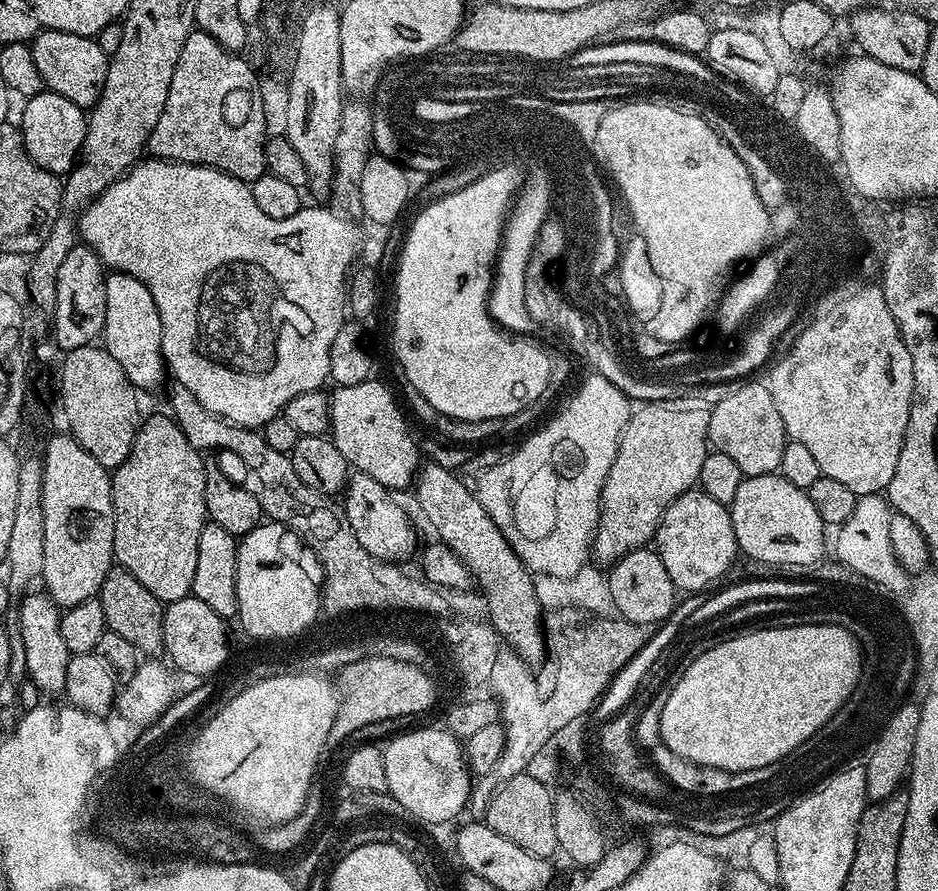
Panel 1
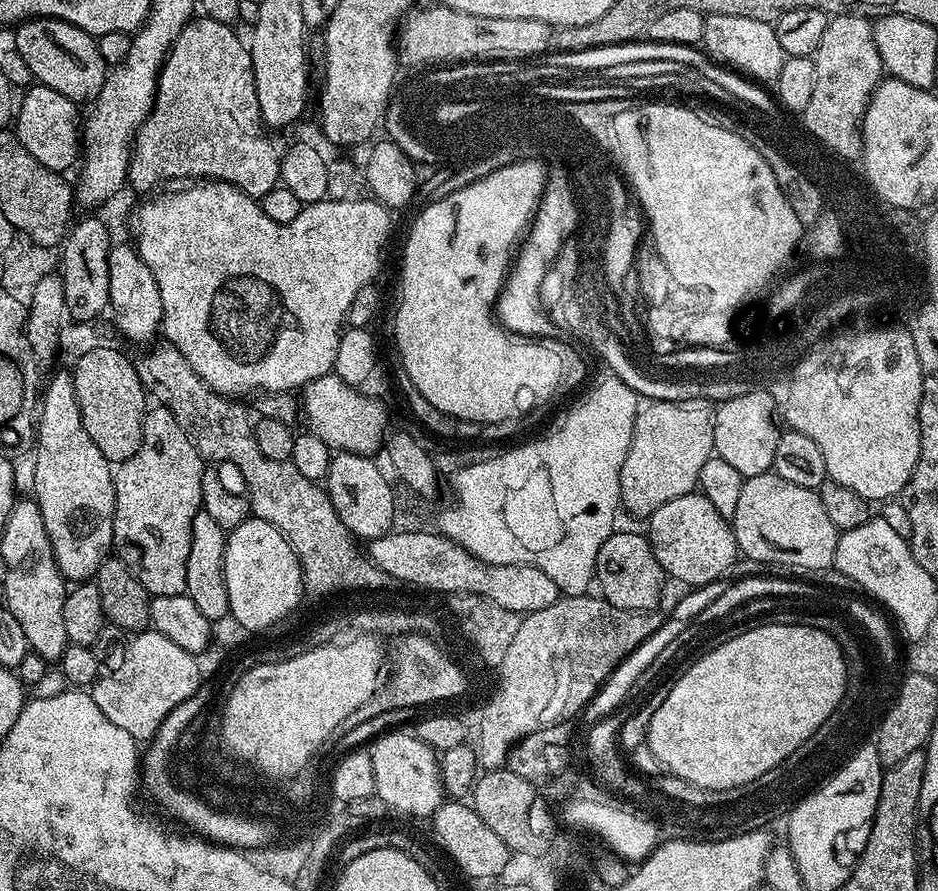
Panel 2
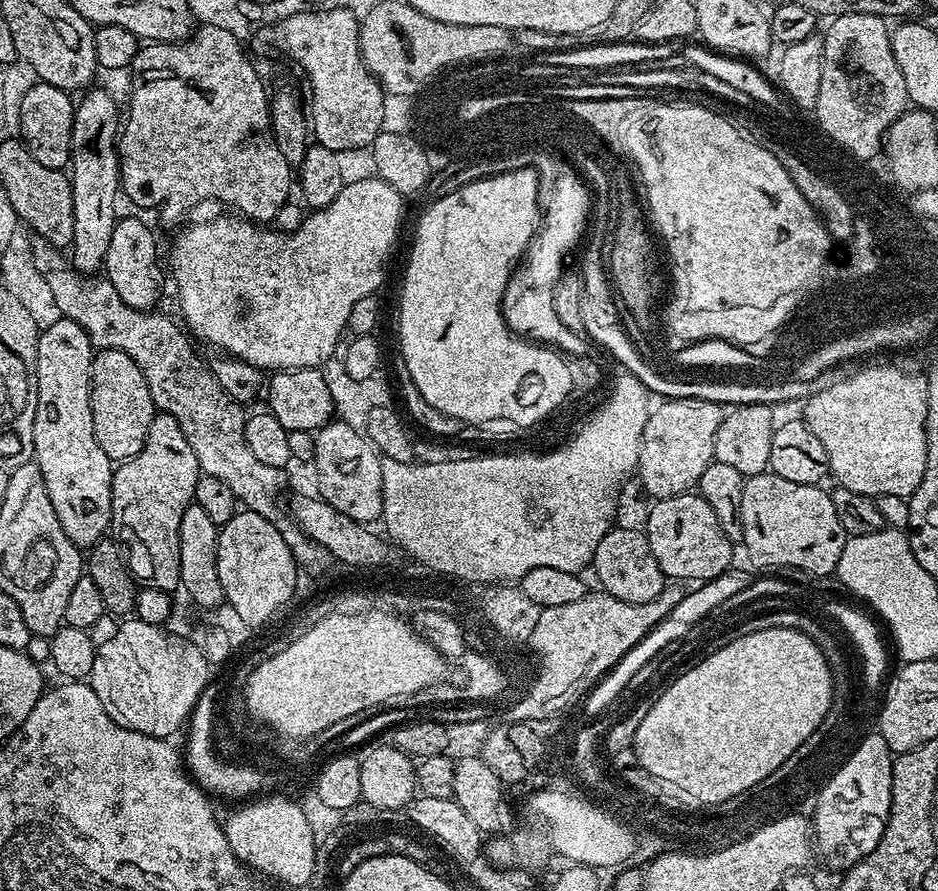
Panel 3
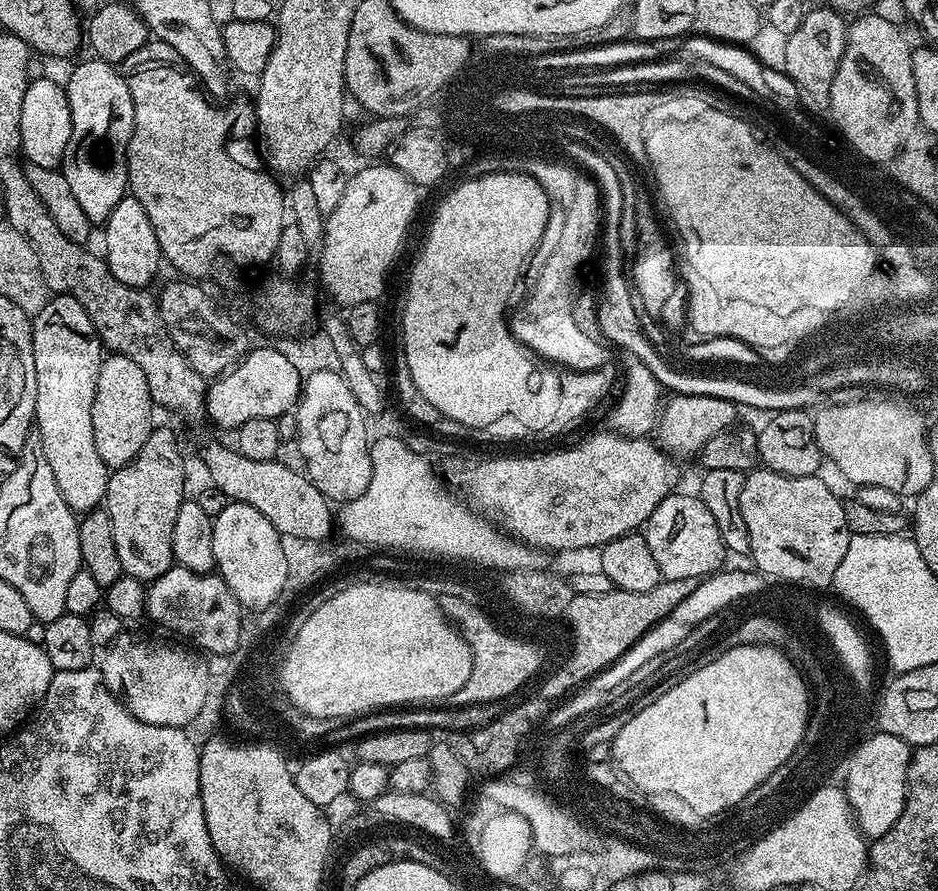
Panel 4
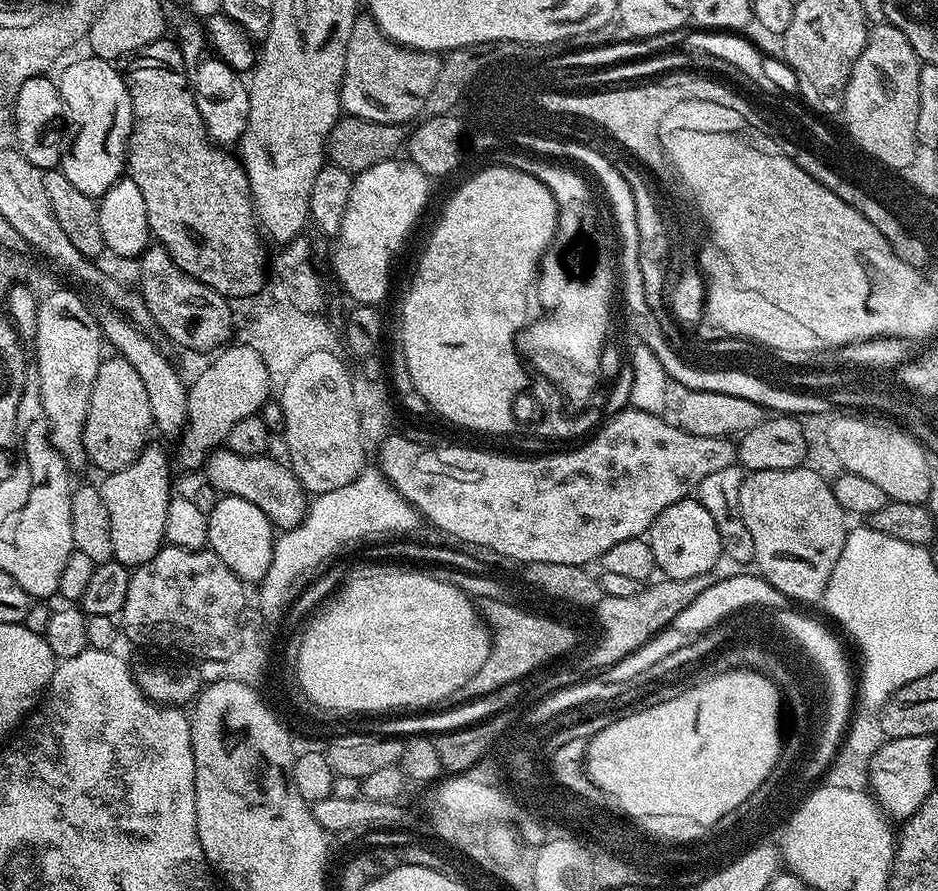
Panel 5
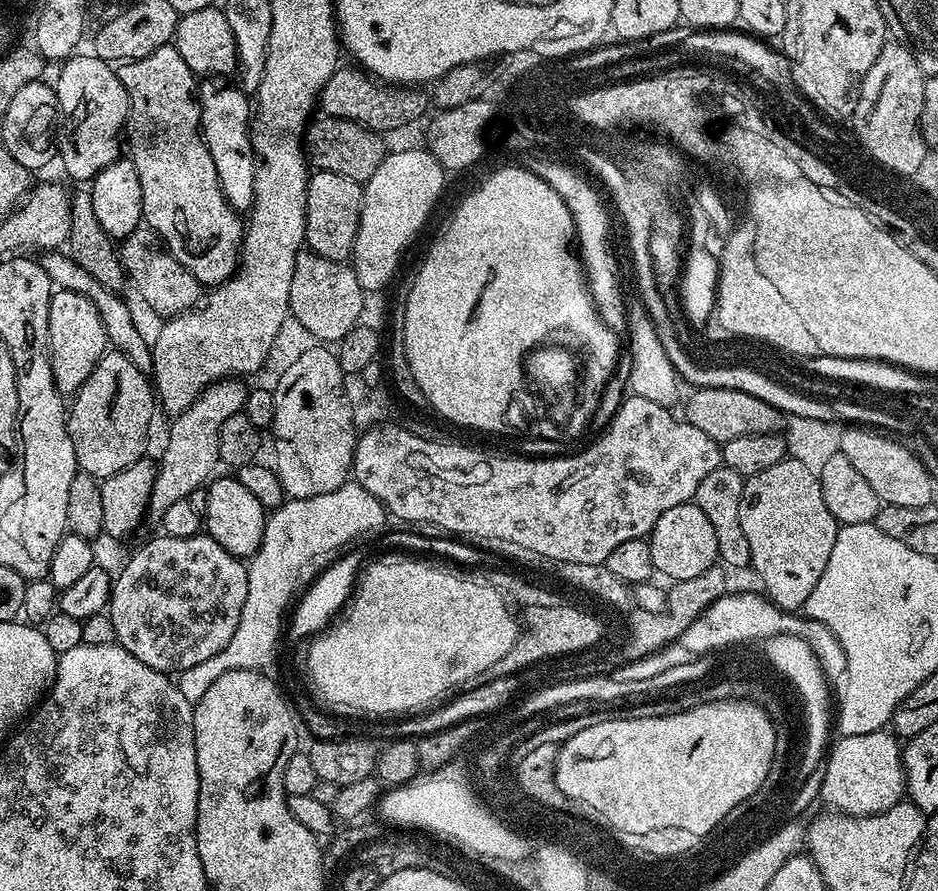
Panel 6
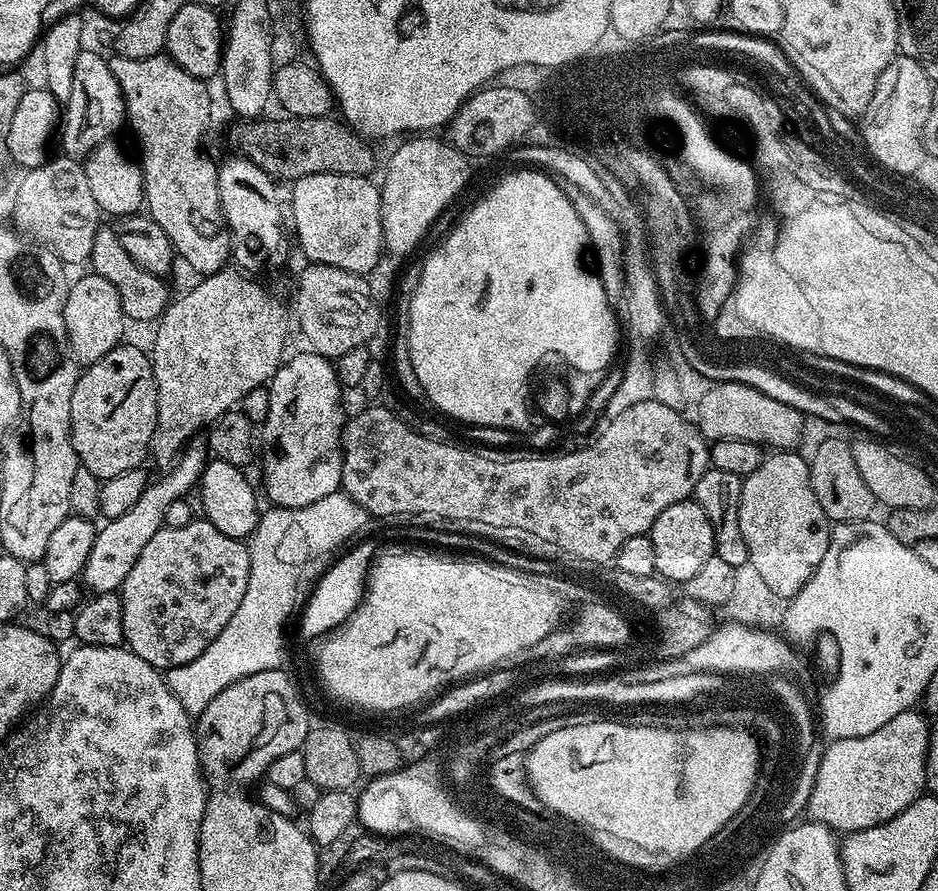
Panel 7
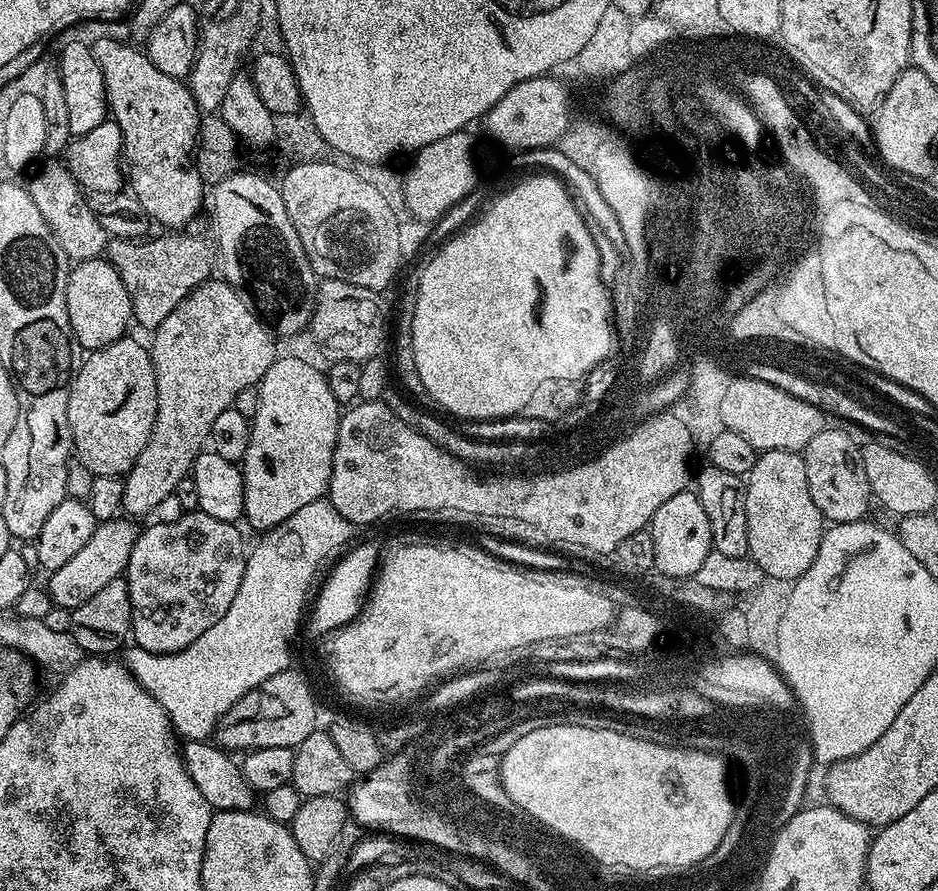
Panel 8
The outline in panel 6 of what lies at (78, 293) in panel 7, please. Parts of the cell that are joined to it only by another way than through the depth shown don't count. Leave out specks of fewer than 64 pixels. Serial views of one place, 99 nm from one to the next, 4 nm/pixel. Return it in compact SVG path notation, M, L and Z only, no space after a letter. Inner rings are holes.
M65 288L53 291L50 298L50 338L48 345L52 351L54 382L61 394L74 394L90 378L94 366L104 357L109 347L108 335L98 318L98 310L87 296L71 292Z

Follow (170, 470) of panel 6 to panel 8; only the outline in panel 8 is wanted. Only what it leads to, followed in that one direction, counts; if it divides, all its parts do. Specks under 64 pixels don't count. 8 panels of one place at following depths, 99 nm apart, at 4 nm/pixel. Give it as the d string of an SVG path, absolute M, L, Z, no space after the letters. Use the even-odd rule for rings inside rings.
M117 518L97 523L94 534L90 534L86 546L69 558L58 570L54 570L47 577L46 587L53 605L57 608L74 609L82 606L98 590L104 589L110 582L121 579L128 571L130 550L134 550L134 542L138 535L138 528L128 518Z

